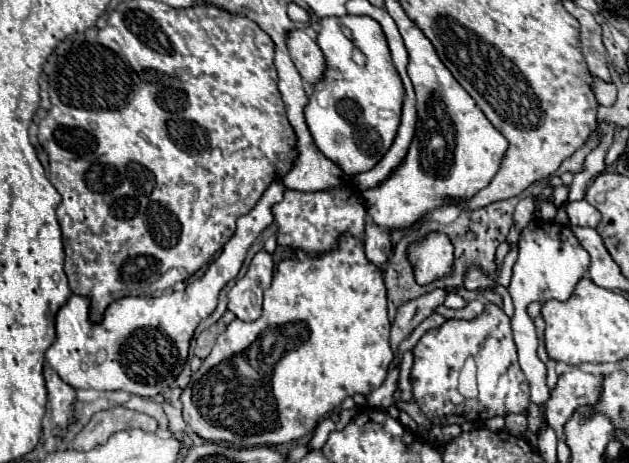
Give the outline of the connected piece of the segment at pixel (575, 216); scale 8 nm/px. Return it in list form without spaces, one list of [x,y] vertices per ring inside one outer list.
[[[585,199],[581,201],[573,201],[573,203],[563,203],[567,217],[569,217],[569,225],[579,225],[579,227],[597,227],[597,223],[601,221],[599,211],[589,205]]]

